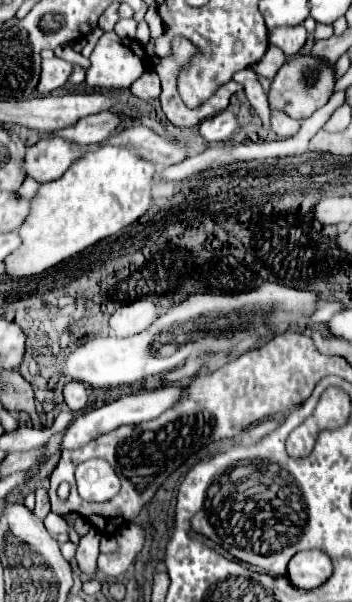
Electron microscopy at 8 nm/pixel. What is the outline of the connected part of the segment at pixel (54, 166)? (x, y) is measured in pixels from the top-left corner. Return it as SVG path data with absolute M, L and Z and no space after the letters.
M45 138L27 148L23 170L27 178L33 178L41 184L53 182L73 164L73 160L81 158L81 154L85 154L83 146L69 144L61 138Z

